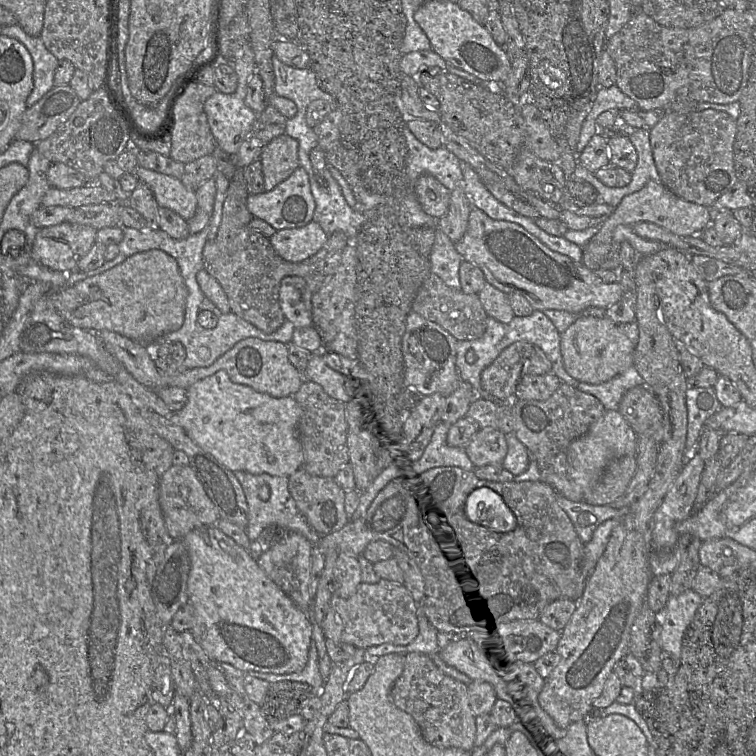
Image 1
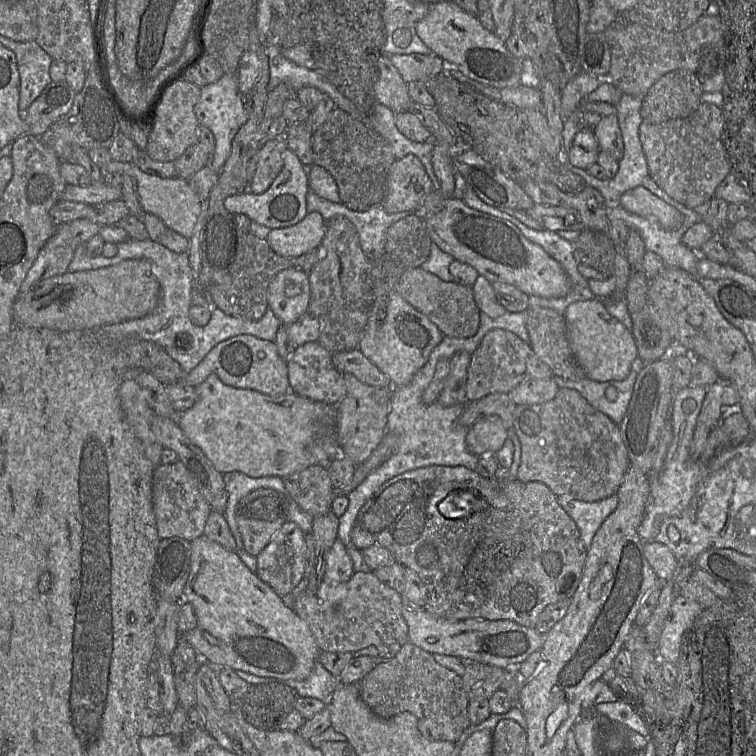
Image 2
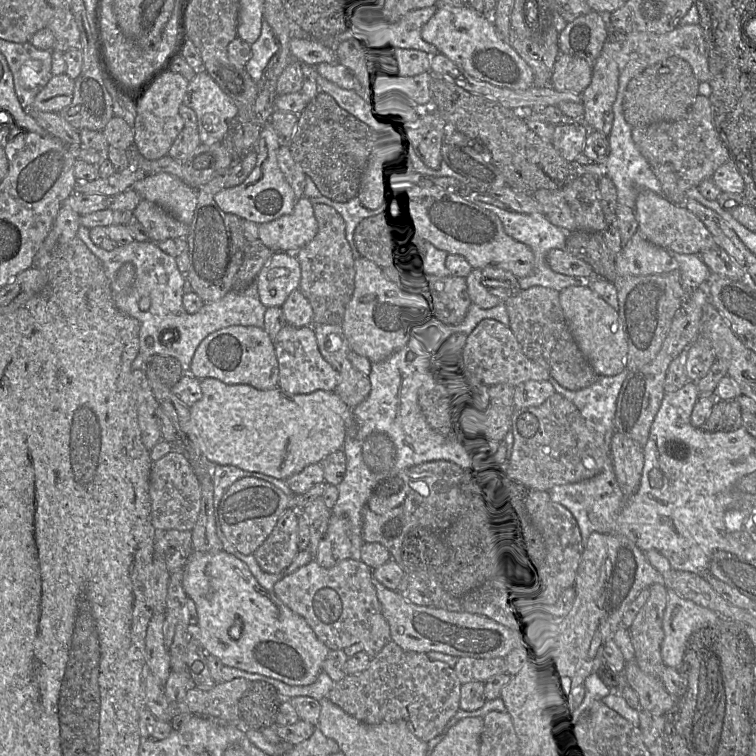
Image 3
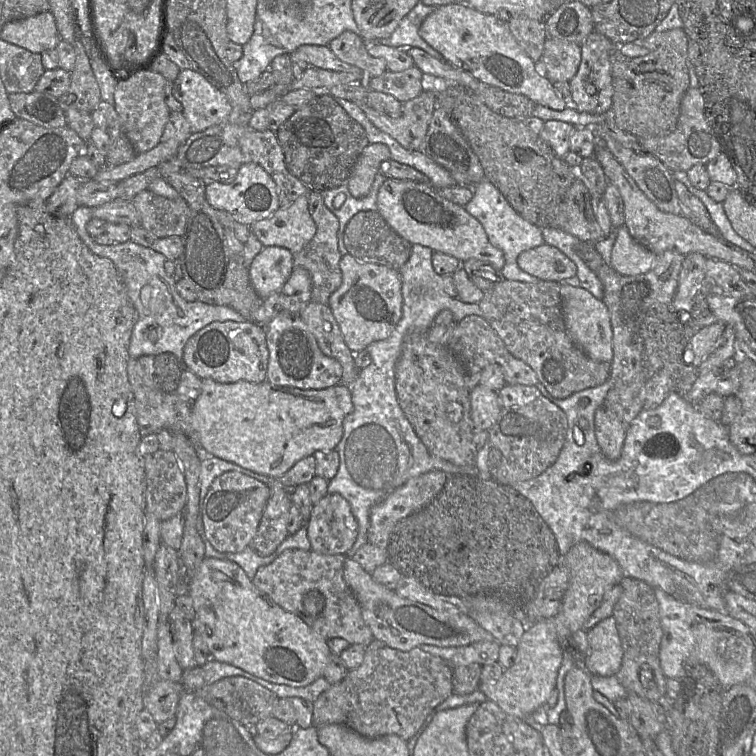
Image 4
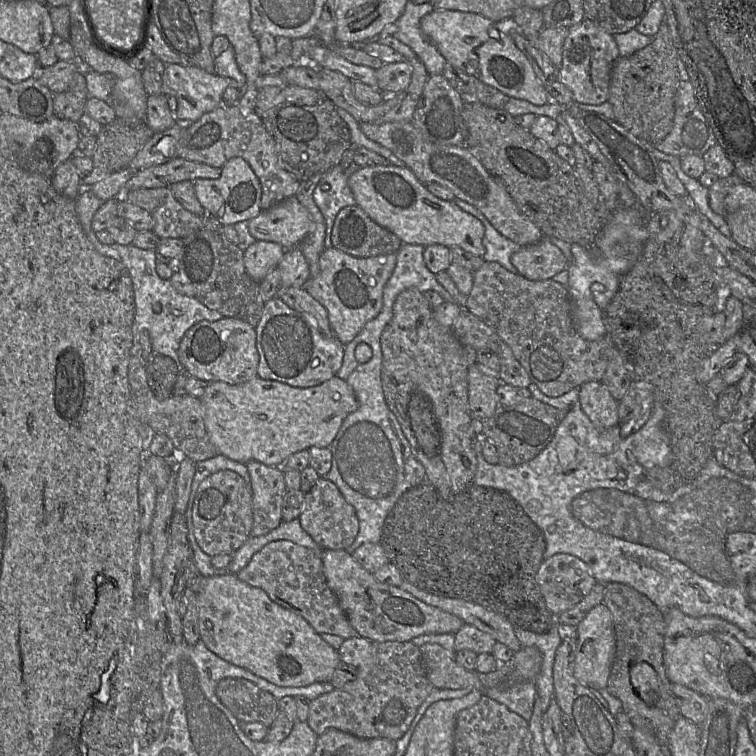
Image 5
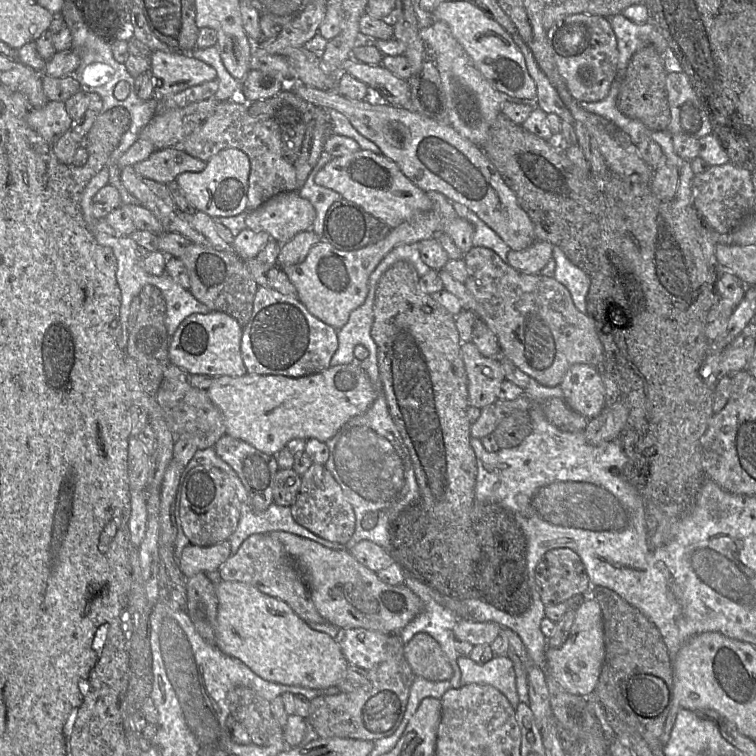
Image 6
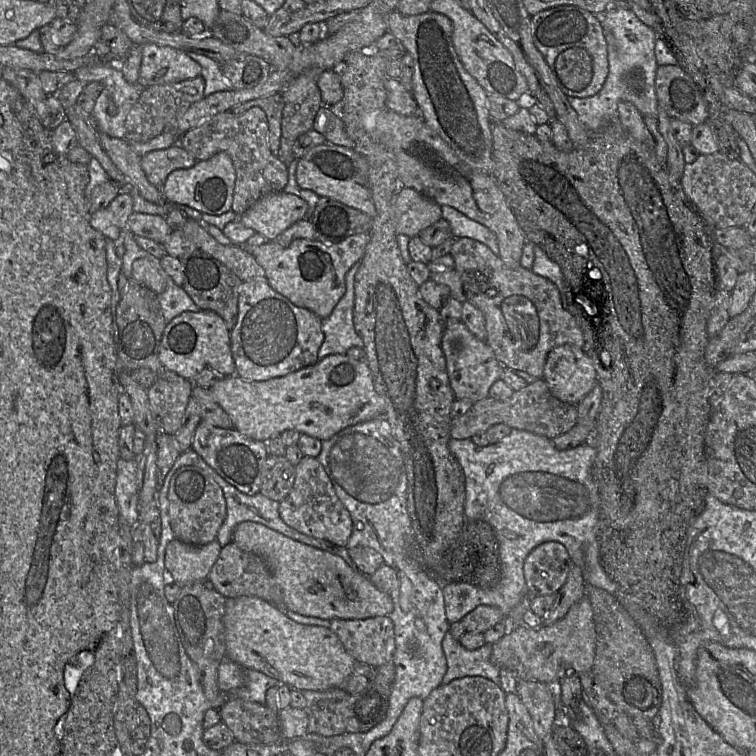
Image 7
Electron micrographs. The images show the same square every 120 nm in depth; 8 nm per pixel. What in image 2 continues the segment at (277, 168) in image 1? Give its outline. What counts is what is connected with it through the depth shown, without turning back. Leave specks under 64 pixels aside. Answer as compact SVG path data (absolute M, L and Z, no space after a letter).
M282 136L266 142L258 149L256 171L247 185L247 191L260 194L271 186L282 170L282 153L287 148Z

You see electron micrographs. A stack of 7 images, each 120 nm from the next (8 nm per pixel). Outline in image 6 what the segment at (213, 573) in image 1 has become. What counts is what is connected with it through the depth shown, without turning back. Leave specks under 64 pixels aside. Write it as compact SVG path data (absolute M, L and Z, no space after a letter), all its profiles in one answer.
M220 581L214 587L218 600L215 645L223 654L241 661L268 682L310 689L337 687L349 663L331 636L312 630L285 602L262 593L252 585Z

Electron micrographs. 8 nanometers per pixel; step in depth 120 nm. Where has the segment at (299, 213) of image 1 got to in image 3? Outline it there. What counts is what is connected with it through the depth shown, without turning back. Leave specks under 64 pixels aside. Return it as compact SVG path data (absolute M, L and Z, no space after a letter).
M270 121L261 130L259 140L252 149L257 153L257 161L250 175L242 184L226 187L215 195L215 203L222 211L257 225L272 222L292 213L298 199L278 166L277 152L280 146L278 135Z

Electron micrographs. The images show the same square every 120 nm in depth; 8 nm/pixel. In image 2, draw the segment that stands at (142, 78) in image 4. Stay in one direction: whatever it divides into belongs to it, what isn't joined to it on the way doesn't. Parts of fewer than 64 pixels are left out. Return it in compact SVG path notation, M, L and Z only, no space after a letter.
M179 80L165 92L157 109L156 120L153 127L149 128L147 154L155 161L174 162L188 147L199 141L198 127L200 122L195 115L194 107L201 94L201 87Z

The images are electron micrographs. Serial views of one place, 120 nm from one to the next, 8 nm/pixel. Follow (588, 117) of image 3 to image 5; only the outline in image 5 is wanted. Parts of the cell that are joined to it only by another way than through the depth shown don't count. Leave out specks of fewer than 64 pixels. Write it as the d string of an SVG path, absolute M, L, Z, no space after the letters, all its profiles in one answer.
M584 18L568 28L562 50L562 63L558 68L560 80L573 95L576 103L600 105L609 99L611 69L620 57L614 35L598 24Z

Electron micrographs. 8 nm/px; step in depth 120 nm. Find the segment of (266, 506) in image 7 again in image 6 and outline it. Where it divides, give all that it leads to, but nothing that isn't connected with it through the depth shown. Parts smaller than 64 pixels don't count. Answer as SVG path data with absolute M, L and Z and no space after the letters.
M229 478L235 487L237 498L241 505L241 515L235 532L228 542L231 554L235 554L241 544L255 534L269 534L274 531L290 533L302 539L316 542L332 550L345 550L345 545L324 540L300 526L293 518L289 507L272 504L267 510L257 512L252 507L249 495L236 478Z

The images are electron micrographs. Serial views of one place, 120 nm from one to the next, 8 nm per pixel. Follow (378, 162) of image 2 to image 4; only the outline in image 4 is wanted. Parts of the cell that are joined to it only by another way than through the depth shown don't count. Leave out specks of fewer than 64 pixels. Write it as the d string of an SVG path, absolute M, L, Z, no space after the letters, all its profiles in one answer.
M316 92L315 99L296 110L275 132L283 151L287 170L299 179L309 191L322 192L344 185L362 153L369 145L361 124L327 94Z

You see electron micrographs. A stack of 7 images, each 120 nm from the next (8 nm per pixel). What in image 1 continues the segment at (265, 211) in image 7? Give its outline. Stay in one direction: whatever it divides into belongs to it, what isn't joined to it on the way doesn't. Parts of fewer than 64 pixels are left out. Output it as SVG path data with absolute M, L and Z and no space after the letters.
M312 220L302 227L280 229L269 239L276 253L282 258L300 262L317 253L328 237L321 225Z

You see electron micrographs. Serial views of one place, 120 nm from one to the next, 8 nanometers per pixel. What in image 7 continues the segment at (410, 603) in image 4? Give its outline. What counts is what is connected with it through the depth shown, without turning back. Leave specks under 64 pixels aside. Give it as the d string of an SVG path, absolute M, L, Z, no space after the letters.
M251 521L238 524L232 534L232 543L243 551L261 556L267 562L275 581L282 590L284 604L290 611L331 621L336 618L361 620L389 616L394 609L394 603L389 593L380 591L368 576L350 567L341 557L293 540L263 524Z

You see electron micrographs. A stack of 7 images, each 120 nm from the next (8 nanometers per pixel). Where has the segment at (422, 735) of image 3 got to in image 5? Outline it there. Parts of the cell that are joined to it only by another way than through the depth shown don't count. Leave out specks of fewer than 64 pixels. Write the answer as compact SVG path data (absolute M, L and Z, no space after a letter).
M372 642L371 656L357 668L356 678L343 687L323 694L310 701L308 720L310 728L317 735L328 729L337 729L362 739L400 739L409 729L419 706L435 689L428 680L421 659L420 648L408 642Z

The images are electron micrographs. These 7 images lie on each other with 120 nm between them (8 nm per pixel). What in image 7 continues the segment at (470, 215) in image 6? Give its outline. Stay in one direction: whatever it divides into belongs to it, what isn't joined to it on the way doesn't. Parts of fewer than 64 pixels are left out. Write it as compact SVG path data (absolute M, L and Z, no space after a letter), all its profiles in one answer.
M441 206L441 209L442 218L448 222L455 239L469 238L478 241L487 246L494 255L499 256L498 242L490 229L450 206Z

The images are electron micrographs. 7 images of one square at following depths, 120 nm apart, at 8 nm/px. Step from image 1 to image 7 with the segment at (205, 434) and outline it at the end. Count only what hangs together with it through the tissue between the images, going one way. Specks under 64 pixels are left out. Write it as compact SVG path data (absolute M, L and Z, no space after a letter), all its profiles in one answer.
M346 354L329 355L312 366L266 381L225 377L211 392L230 416L234 429L264 443L287 430L326 441L348 427L385 414L385 401L375 389L368 363Z

